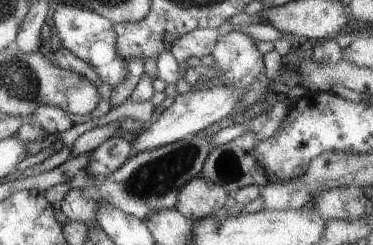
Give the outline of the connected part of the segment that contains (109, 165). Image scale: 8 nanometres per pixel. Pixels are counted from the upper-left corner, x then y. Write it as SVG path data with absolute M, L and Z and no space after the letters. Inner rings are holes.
M112 135L90 153L86 172L94 178L108 176L120 168L132 154L131 142L123 137Z

